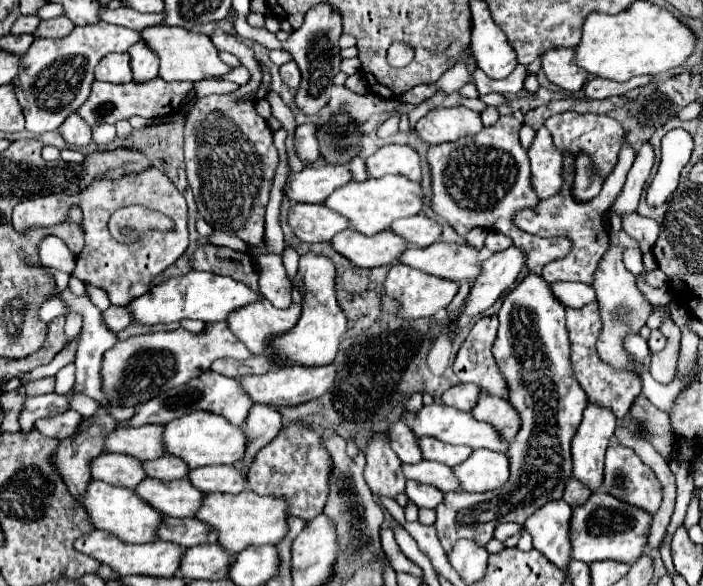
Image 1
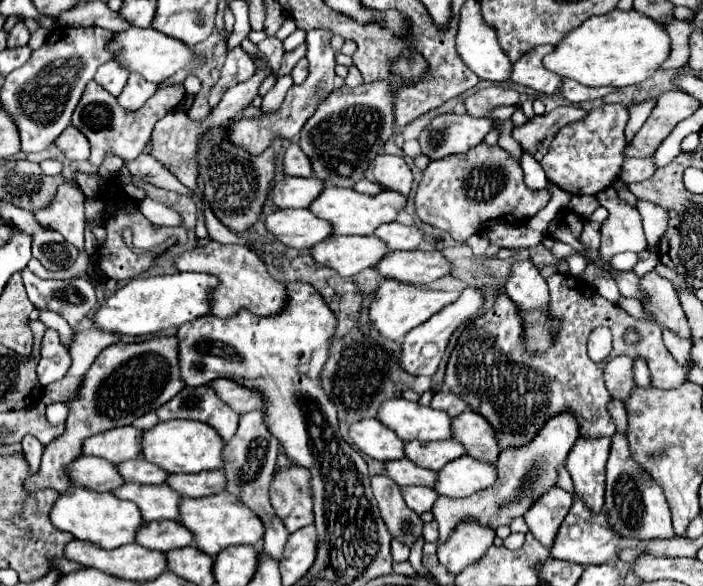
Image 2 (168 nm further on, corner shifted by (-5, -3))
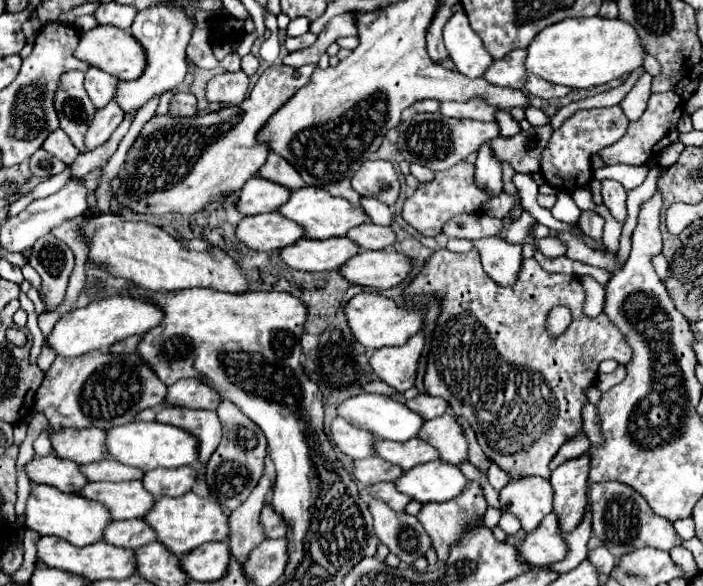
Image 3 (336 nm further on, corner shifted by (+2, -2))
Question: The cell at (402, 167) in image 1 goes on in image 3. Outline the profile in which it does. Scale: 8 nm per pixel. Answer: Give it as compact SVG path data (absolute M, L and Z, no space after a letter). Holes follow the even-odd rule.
M366 161L352 177L352 189L362 197L374 197L384 205L394 205L400 193L400 183L390 161Z

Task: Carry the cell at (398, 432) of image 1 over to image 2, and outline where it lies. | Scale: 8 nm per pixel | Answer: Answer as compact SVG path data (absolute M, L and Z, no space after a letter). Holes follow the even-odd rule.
M359 420L349 426L349 434L353 438L353 444L359 452L375 458L375 460L399 460L405 458L403 454L403 440L395 436L395 432L383 428L379 420Z

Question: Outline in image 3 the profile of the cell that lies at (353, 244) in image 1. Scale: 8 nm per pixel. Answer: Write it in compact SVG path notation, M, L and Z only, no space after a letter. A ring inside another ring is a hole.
M330 237L330 239L298 239L294 245L288 245L284 249L280 249L280 259L298 271L330 271L330 269L338 269L340 265L344 265L352 255L356 255L360 249L356 249L356 243L348 243L346 237Z

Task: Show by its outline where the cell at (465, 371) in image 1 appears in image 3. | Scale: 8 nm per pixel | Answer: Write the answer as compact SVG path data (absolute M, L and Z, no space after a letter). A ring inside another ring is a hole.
M438 249L426 261L418 277L402 289L402 295L404 299L414 295L434 295L440 301L442 309L432 331L424 389L428 395L446 399L456 415L472 425L486 457L502 471L508 471L508 475L540 475L550 479L550 461L564 441L582 429L580 409L588 403L584 389L594 383L600 361L613 359L626 365L630 359L630 347L626 345L624 335L604 313L596 319L588 319L582 313L584 289L580 281L574 275L546 273L536 259L522 259L516 283L512 287L500 287L482 269L476 249L468 253ZM556 305L566 305L572 311L572 327L558 339L552 339L544 329L544 321L548 311Z

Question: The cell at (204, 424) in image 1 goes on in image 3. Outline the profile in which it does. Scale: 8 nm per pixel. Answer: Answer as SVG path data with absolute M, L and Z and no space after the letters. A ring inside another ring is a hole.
M132 421L126 425L110 427L106 431L106 447L108 447L108 457L128 465L136 467L142 471L150 471L156 467L182 467L182 465L194 465L196 463L196 449L198 441L190 433L180 431L178 427L164 425L164 423L140 423Z

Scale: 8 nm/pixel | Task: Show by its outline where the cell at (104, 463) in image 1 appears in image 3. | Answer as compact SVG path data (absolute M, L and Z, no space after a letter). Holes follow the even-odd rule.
M56 455L34 457L24 467L24 471L32 483L54 485L64 493L76 493L78 489L82 489L88 483L88 479L80 473L76 463L58 459Z

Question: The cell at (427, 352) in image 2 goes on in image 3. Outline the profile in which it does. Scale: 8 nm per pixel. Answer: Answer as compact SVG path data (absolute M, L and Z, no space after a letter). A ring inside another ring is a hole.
M418 333L408 339L402 347L382 347L372 353L370 367L372 371L390 385L398 395L414 385L418 359L424 349L424 333Z

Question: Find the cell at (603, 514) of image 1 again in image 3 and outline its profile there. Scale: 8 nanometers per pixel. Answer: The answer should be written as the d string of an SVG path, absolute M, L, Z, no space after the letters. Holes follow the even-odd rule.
M546 515L540 521L540 527L536 527L536 531L526 533L524 543L520 543L520 547L516 549L520 559L524 559L524 563L532 567L546 567L562 561L568 553L568 547L556 523L556 515Z

